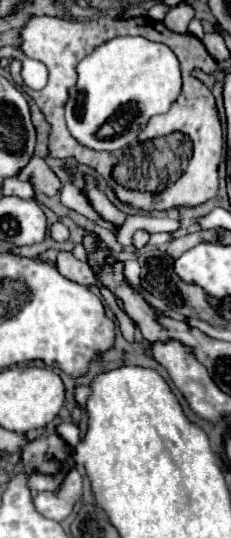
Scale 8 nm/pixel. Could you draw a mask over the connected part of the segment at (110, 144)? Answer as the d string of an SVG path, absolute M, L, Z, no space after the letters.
M117 36L113 40L103 42L77 64L77 74L79 78L77 78L75 88L77 92L85 92L85 96L83 98L69 96L65 104L67 128L79 144L91 150L107 150L107 152L125 148L127 144L135 142L151 116L169 112L171 104L179 98L181 86L183 86L181 64L175 52L165 44L151 42L143 36Z

